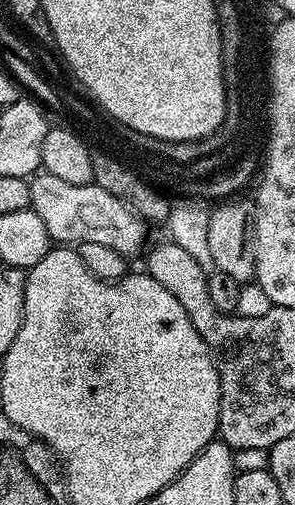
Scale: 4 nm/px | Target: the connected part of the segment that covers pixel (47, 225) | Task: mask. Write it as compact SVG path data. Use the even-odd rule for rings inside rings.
M43 171L30 180L30 207L40 214L40 222L44 222L44 230L48 230L51 241L59 245L77 246L84 242L96 242L127 258L133 258L147 247L147 221L125 200L114 197L93 182L63 182L51 172Z

